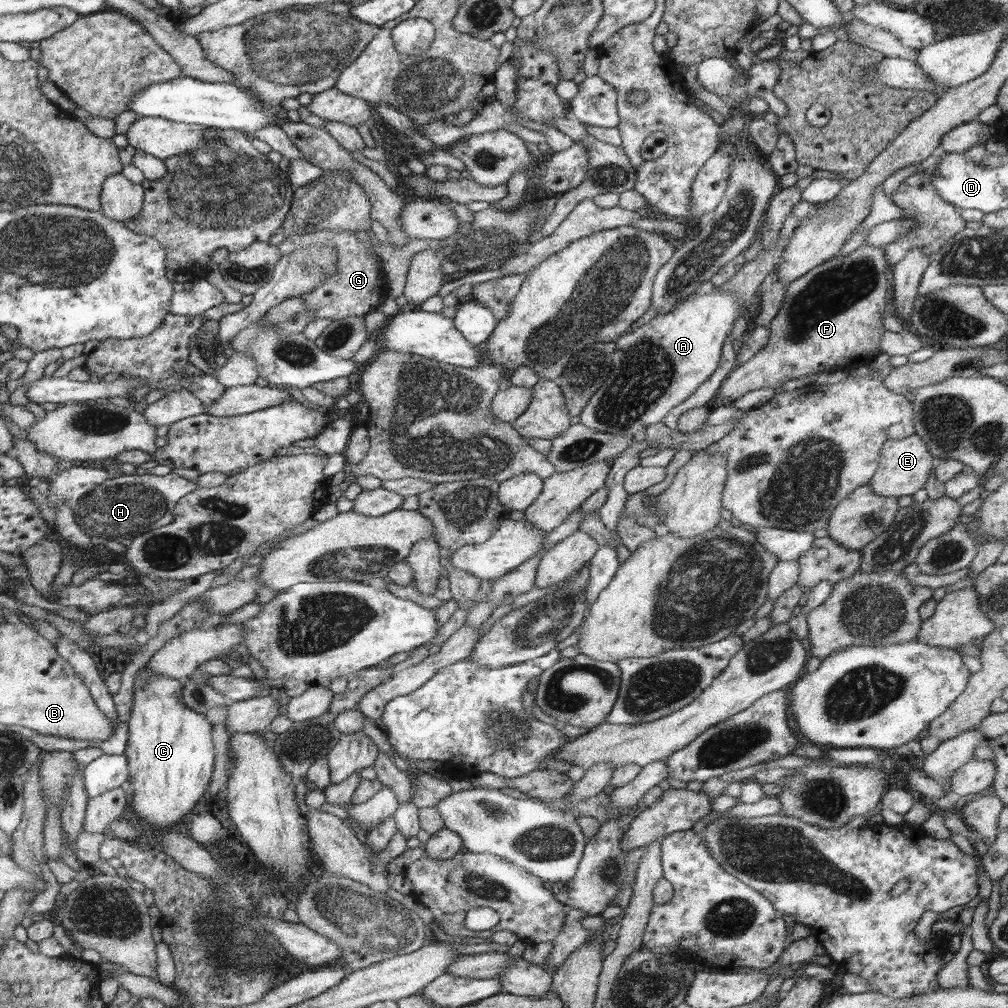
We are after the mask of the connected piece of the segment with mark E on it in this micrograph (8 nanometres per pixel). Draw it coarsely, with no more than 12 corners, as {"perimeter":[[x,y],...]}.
{"perimeter":[[916,433],[888,440],[870,479],[878,496],[924,489],[932,452]]}

